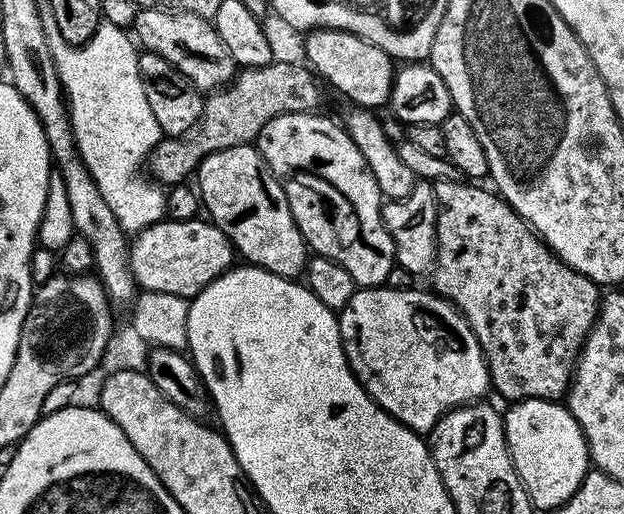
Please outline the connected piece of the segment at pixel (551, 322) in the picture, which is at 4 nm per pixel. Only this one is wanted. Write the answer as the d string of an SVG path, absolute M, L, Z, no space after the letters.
M441 179L433 184L438 212L436 241L438 255L454 259L454 267L435 266L432 290L454 304L480 341L480 349L490 370L490 386L506 398L558 401L570 390L570 380L578 365L578 355L598 320L599 284L581 275L559 259L537 235L533 227L517 215L501 195L485 191L474 181Z

